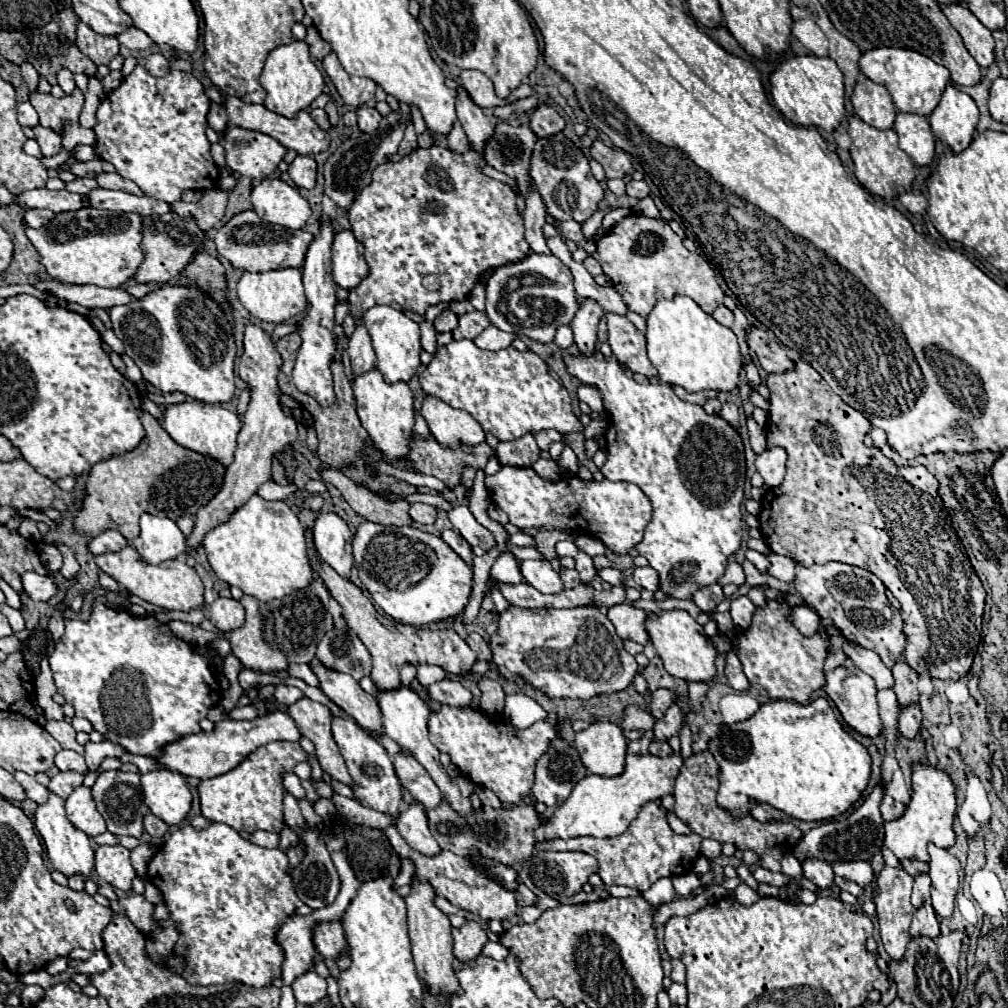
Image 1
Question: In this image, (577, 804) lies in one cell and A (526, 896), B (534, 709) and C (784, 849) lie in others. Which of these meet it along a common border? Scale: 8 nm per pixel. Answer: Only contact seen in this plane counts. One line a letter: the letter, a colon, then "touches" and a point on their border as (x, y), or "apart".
A: apart
B: apart
C: touches (677, 776)

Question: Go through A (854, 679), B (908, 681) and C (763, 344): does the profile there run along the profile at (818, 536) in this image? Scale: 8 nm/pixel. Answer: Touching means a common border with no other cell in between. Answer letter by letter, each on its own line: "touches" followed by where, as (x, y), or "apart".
A: apart
B: touches (909, 666)
C: touches (782, 372)

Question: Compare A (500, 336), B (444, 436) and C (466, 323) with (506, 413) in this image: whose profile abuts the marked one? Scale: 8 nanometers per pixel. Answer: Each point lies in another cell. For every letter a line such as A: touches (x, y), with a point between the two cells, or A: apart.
A: touches (488, 349)
B: touches (458, 408)
C: touches (462, 339)

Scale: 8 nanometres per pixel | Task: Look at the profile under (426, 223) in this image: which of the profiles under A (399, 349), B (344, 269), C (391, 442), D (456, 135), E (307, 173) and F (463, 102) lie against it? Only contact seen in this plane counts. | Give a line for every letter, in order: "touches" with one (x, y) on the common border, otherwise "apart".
A: touches (366, 327)
B: touches (364, 258)
C: touches (365, 372)
D: touches (457, 152)
E: apart
F: touches (476, 151)

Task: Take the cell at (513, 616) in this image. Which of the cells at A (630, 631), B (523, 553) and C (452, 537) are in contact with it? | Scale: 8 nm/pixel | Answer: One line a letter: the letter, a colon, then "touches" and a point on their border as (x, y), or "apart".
A: touches (613, 625)
B: apart
C: apart

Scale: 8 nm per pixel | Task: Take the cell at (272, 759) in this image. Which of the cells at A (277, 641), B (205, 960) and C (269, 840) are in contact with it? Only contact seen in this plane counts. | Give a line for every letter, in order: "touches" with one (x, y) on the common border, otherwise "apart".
A: apart
B: touches (226, 824)
C: touches (265, 830)

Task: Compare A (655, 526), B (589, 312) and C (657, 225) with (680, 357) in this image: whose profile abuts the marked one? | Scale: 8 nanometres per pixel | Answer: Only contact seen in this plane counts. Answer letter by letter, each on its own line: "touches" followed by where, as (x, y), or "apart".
A: touches (667, 383)
B: apart
C: touches (680, 295)

